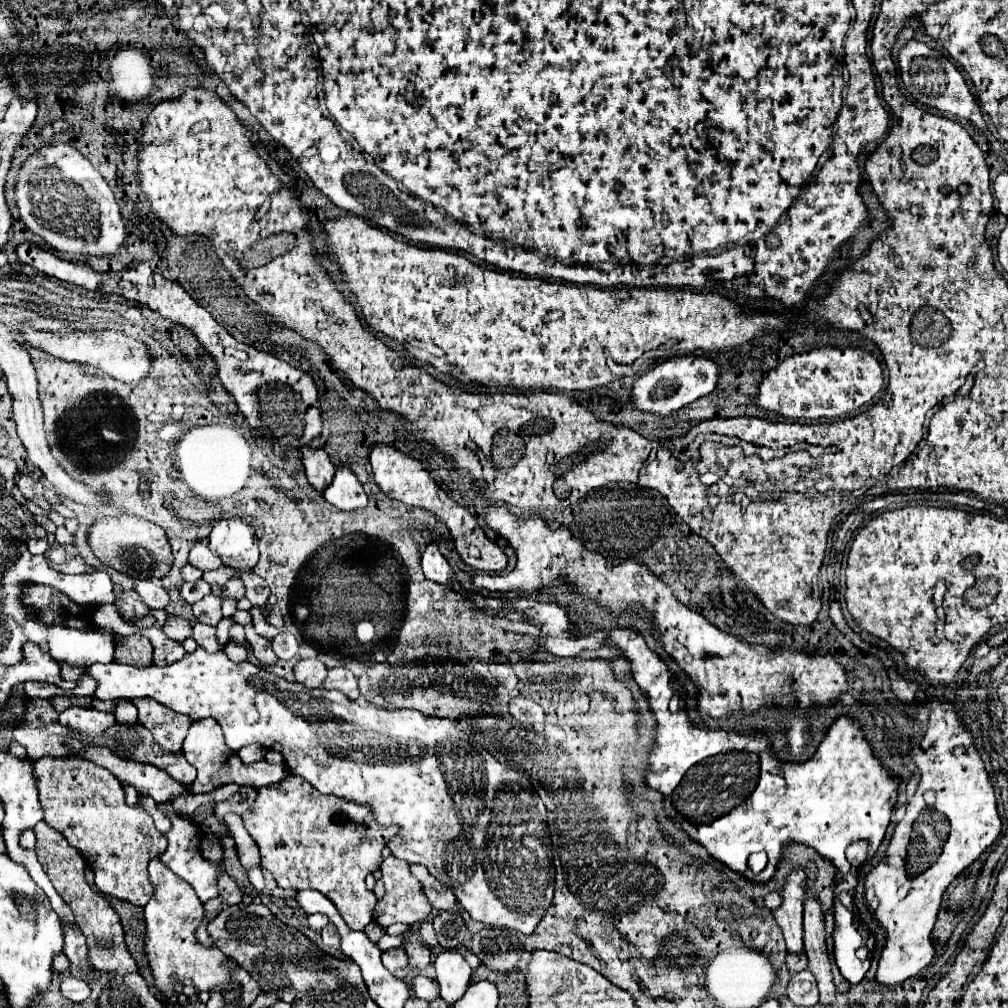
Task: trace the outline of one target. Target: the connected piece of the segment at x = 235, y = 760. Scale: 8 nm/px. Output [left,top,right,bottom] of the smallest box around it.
[183,718,289,794]

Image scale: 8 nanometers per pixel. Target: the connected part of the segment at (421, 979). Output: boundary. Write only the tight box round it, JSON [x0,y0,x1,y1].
[413,976,439,1002]

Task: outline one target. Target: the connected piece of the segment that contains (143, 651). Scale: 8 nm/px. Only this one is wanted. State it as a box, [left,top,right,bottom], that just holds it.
[115,634,153,668]

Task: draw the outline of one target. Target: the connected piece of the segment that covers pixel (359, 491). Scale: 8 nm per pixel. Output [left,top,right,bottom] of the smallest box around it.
[323,466,367,510]

